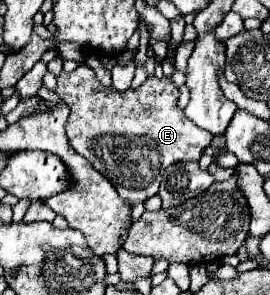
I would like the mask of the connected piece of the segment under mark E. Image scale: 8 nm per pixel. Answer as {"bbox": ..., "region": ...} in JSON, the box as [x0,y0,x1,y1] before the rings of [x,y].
{"bbox":[55,65,212,207],"region":[[[78,65],[71,73],[62,70],[57,76],[55,92],[70,107],[66,123],[70,145],[116,187],[118,195],[130,207],[158,193],[168,165],[198,161],[212,141],[208,131],[194,125],[176,109],[180,91],[170,77],[148,77],[138,89],[116,91],[104,89],[88,65]]]}

